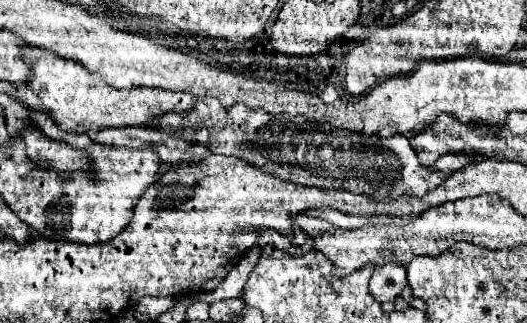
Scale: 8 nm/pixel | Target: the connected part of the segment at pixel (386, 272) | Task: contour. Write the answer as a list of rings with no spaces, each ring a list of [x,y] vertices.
[[[386,264],[374,270],[374,276],[370,280],[370,292],[374,292],[374,298],[378,302],[388,302],[396,300],[406,284],[406,268],[400,264]]]

